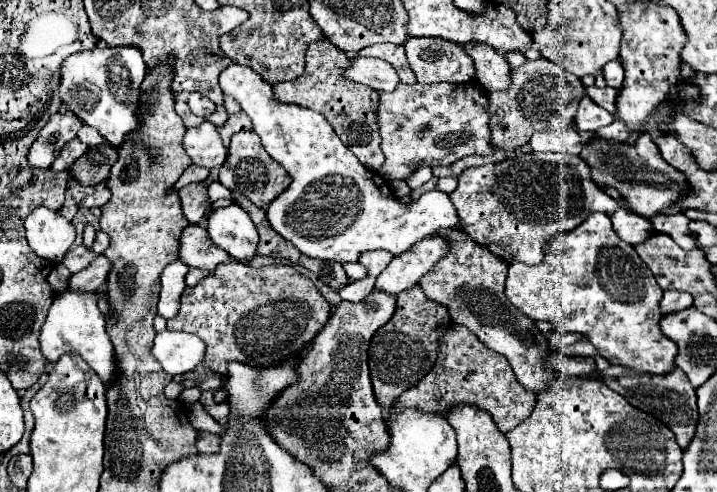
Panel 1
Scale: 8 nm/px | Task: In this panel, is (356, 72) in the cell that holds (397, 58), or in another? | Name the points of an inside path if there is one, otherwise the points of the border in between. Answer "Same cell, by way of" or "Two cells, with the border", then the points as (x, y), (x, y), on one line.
Two cells, with the border (357, 55), (359, 57), (382, 59), (388, 62), (398, 73), (401, 83)

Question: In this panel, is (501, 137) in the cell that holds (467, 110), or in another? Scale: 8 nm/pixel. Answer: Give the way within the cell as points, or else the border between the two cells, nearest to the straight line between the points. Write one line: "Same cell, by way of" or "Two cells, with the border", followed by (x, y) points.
Two cells, with the border (432, 167), (448, 165), (452, 162), (457, 162), (460, 158), (474, 154), (490, 155), (495, 150), (491, 145), (490, 129), (487, 127), (487, 92)

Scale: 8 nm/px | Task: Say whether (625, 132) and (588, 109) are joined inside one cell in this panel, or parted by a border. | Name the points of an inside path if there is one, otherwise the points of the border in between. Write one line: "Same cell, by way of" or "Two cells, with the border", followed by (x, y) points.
Two cells, with the border (589, 135), (591, 133), (597, 132), (599, 129), (602, 129), (604, 126), (610, 125), (614, 121), (614, 117)

